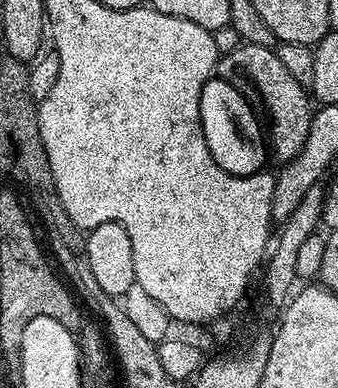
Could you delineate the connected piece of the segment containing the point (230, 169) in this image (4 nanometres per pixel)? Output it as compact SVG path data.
M217 77L206 81L200 93L200 119L205 143L222 171L233 177L252 177L263 170L266 153L268 157L263 128L261 131L253 106L230 83Z

